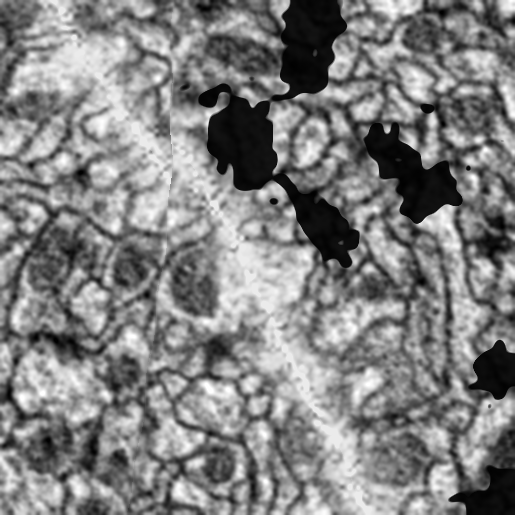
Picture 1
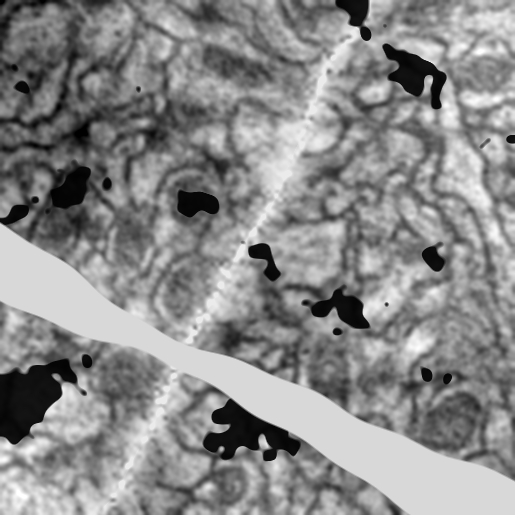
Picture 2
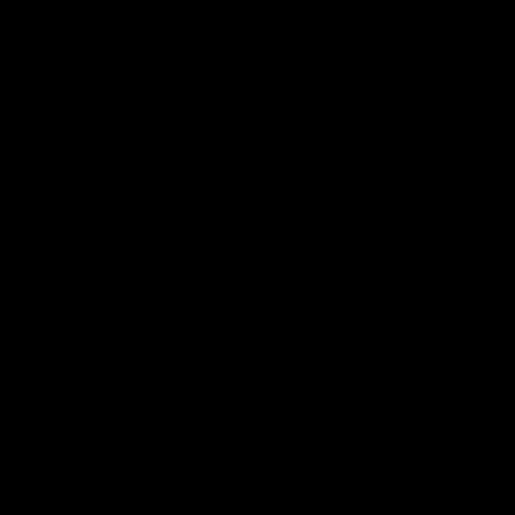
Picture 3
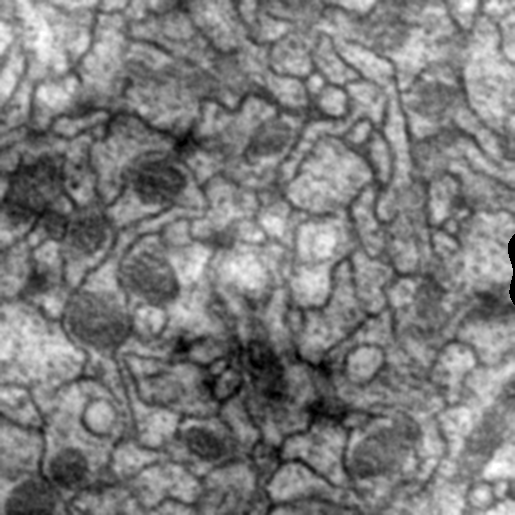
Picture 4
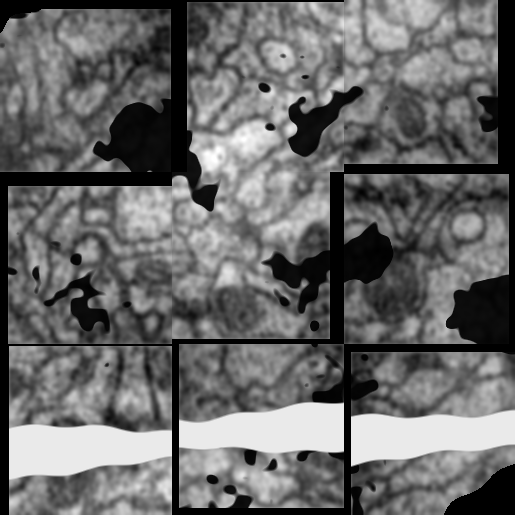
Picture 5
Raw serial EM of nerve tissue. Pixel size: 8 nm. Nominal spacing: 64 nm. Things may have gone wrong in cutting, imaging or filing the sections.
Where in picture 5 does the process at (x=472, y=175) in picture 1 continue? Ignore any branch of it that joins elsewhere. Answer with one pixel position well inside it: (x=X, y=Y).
(x=87, y=94)

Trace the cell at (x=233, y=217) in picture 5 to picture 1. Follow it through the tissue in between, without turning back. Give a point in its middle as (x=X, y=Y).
(x=282, y=229)

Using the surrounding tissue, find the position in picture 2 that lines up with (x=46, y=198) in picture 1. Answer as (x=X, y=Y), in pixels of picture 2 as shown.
(x=50, y=161)

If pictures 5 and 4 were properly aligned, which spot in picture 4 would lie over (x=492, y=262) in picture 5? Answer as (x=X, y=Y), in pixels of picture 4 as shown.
(x=53, y=411)

